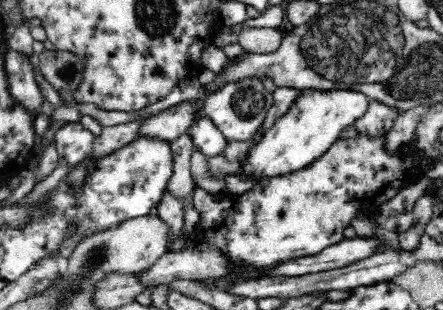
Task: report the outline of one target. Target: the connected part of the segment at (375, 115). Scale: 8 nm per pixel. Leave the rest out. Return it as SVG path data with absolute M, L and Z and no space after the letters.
M369 98L366 113L354 123L359 135L369 135L369 137L382 137L392 129L396 117L403 111L388 106L380 101Z

